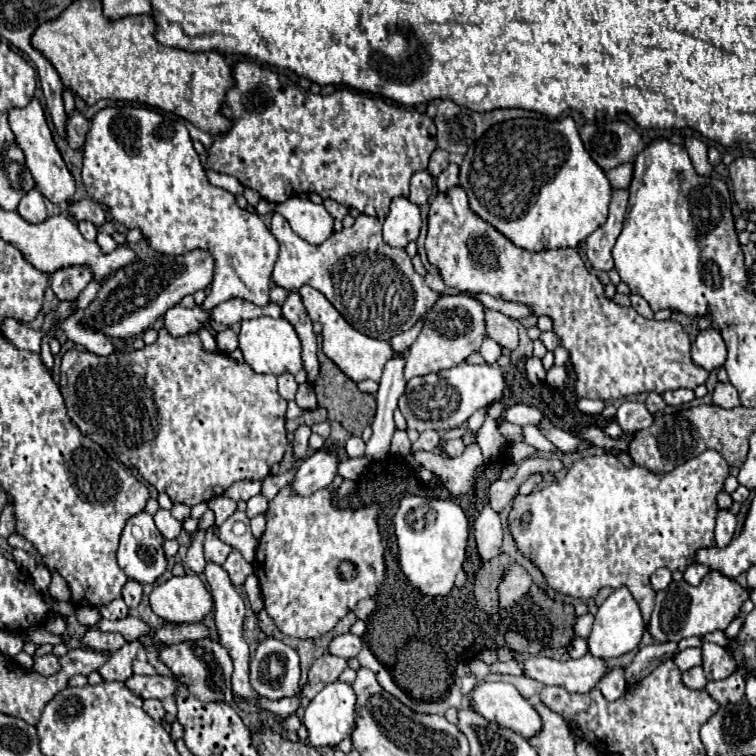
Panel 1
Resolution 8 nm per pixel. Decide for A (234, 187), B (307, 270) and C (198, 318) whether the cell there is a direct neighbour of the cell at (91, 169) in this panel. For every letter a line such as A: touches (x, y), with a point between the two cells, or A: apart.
A: touches (217, 186)
B: touches (277, 253)
C: touches (204, 308)

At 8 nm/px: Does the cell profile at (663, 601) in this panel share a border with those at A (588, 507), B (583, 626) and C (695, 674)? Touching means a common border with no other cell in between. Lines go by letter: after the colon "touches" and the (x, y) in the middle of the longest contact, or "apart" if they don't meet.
A: touches (652, 608)
B: apart
C: apart

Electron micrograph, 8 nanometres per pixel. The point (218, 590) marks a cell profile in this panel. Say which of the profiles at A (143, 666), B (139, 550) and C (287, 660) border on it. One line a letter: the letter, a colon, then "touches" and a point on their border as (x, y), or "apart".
A: apart
B: apart
C: touches (249, 679)

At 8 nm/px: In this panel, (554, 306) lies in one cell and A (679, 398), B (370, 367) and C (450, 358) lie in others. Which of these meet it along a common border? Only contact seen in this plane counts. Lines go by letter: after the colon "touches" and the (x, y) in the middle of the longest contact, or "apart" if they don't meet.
A: touches (677, 388)
B: apart
C: touches (462, 291)

